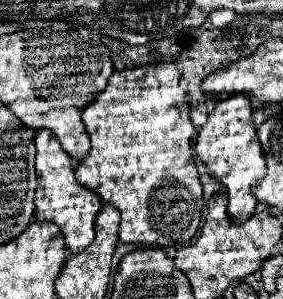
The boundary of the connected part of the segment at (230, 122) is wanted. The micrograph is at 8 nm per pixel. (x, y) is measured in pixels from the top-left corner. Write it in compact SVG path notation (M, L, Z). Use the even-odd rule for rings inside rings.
M231 95L217 103L207 123L197 133L195 151L209 169L209 175L227 189L227 213L231 215L231 223L239 225L247 221L255 213L257 205L251 187L265 177L265 157L255 133L255 125L251 121L251 103L247 103L243 95Z

